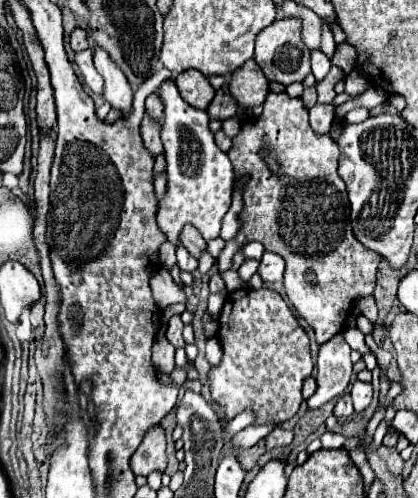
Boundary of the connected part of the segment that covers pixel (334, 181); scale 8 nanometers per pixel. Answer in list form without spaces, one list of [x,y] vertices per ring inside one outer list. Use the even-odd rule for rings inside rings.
[[[270,92],[262,114],[242,126],[228,150],[234,176],[238,180],[248,176],[248,180],[242,186],[242,228],[220,252],[220,272],[228,270],[232,256],[254,240],[264,244],[268,252],[280,254],[286,260],[286,294],[296,312],[316,332],[318,344],[344,330],[342,320],[358,296],[374,292],[382,258],[378,252],[364,248],[348,224],[348,192],[338,176],[338,156],[338,144],[330,134],[316,136],[312,132],[302,98],[290,98],[286,92]],[[290,184],[300,184],[300,188],[288,188]]]

